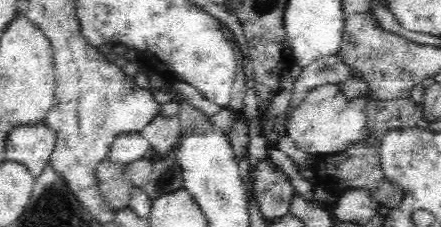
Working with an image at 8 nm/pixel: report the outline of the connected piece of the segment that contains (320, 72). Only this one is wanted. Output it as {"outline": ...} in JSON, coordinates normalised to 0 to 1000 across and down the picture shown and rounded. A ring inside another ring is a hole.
{"outline":[[[751,247],[751,256],[728,256],[728,264],[714,264],[705,282],[696,282],[687,308],[683,308],[683,335],[673,344],[669,379],[664,379],[664,449],[660,449],[660,476],[655,476],[655,502],[642,520],[642,581],[646,581],[646,555],[655,537],[655,511],[664,502],[664,476],[678,467],[701,405],[710,405],[714,388],[728,388],[737,370],[778,370],[796,344],[787,291],[778,291],[764,247]]]}

